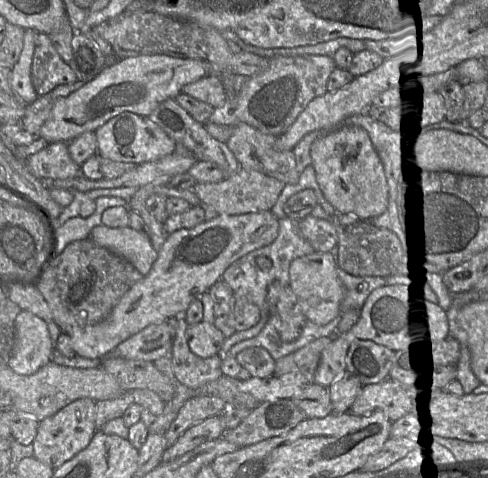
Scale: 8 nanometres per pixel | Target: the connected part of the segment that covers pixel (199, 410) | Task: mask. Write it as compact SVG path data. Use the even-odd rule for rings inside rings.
M198 396L190 398L180 409L177 417L164 433L166 449L171 447L188 428L205 419L224 413L227 403L217 396Z

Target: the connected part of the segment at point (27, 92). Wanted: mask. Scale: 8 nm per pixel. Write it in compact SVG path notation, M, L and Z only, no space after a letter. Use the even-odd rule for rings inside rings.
M26 29L23 49L9 76L10 91L25 105L35 101L38 94L32 84L31 65L36 44L37 31Z

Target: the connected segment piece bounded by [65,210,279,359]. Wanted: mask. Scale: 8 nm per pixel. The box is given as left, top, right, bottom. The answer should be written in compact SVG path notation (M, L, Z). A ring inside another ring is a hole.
M266 210L241 215L219 214L216 218L204 221L194 228L180 229L169 234L148 275L135 283L123 295L106 319L94 325L72 327L70 331L65 332L70 337L71 346L76 355L90 359L102 358L147 326L165 322L169 318L176 317L179 312L186 313L190 304L208 292L222 278L223 273L231 264L253 250L270 245L277 238L278 232L279 219L271 210Z

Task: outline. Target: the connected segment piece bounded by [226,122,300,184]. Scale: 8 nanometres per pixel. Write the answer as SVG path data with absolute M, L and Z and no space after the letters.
M244 122L233 127L233 133L226 143L241 168L263 172L285 184L298 183L300 173L294 152L277 150L277 136L264 133Z

